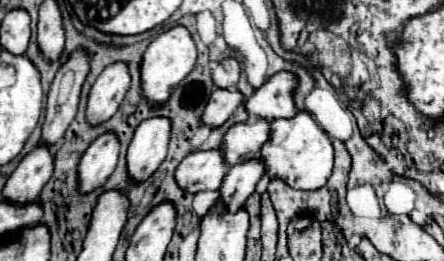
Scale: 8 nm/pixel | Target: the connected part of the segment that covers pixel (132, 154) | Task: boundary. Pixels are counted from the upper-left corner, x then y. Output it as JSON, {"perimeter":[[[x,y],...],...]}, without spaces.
{"perimeter":[[[164,117],[146,119],[136,127],[126,153],[128,175],[136,183],[144,183],[146,179],[150,179],[152,173],[166,159],[168,139],[170,139],[170,121]]]}

